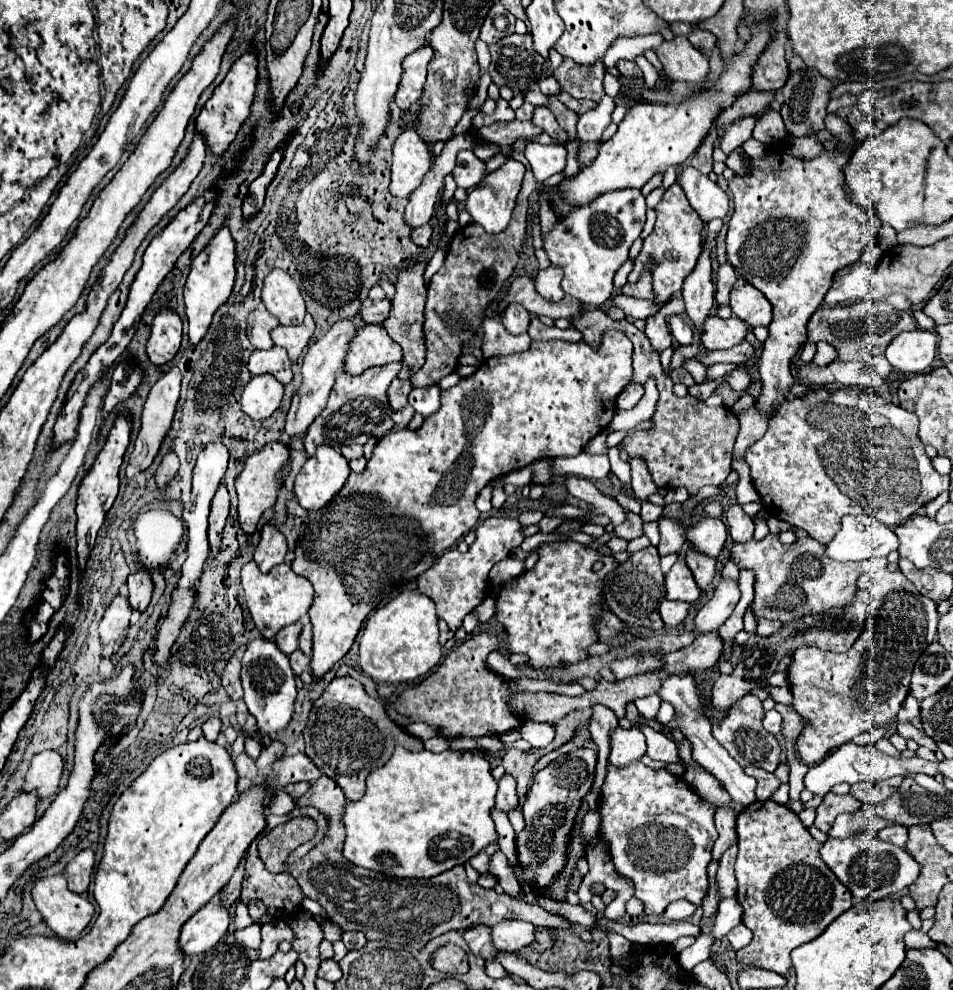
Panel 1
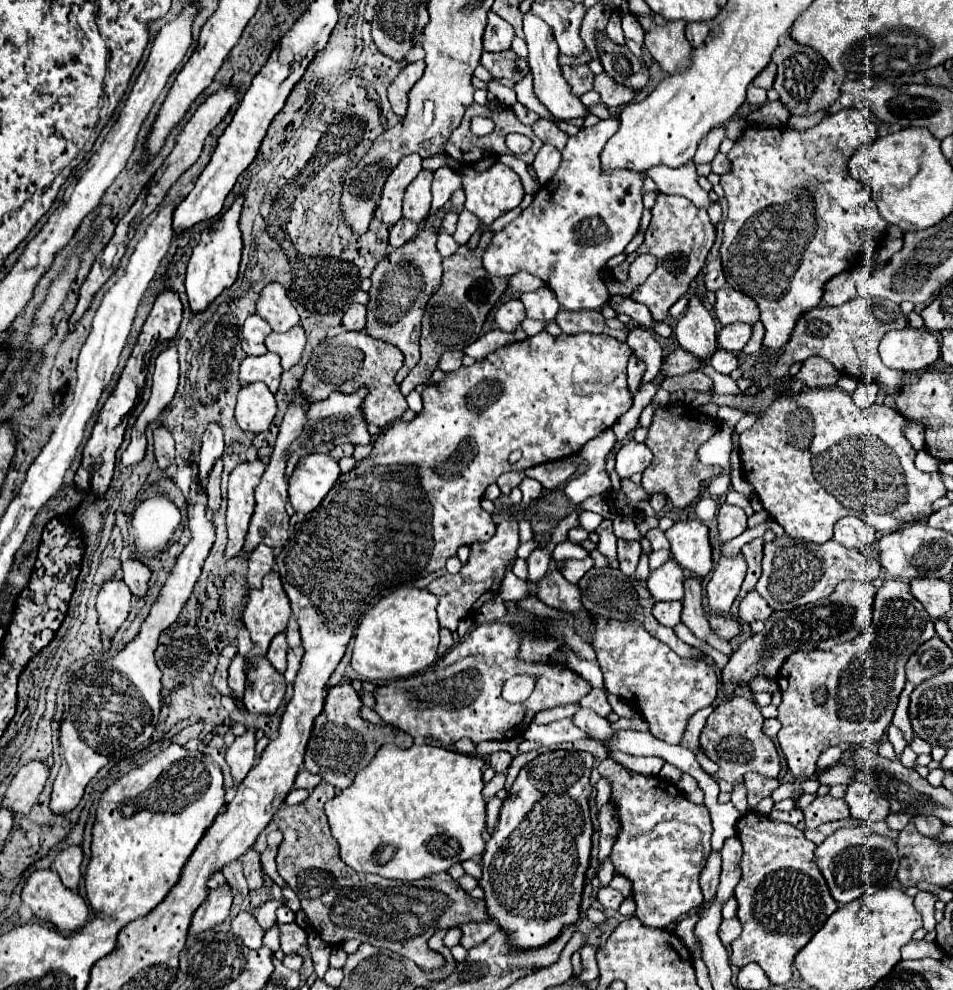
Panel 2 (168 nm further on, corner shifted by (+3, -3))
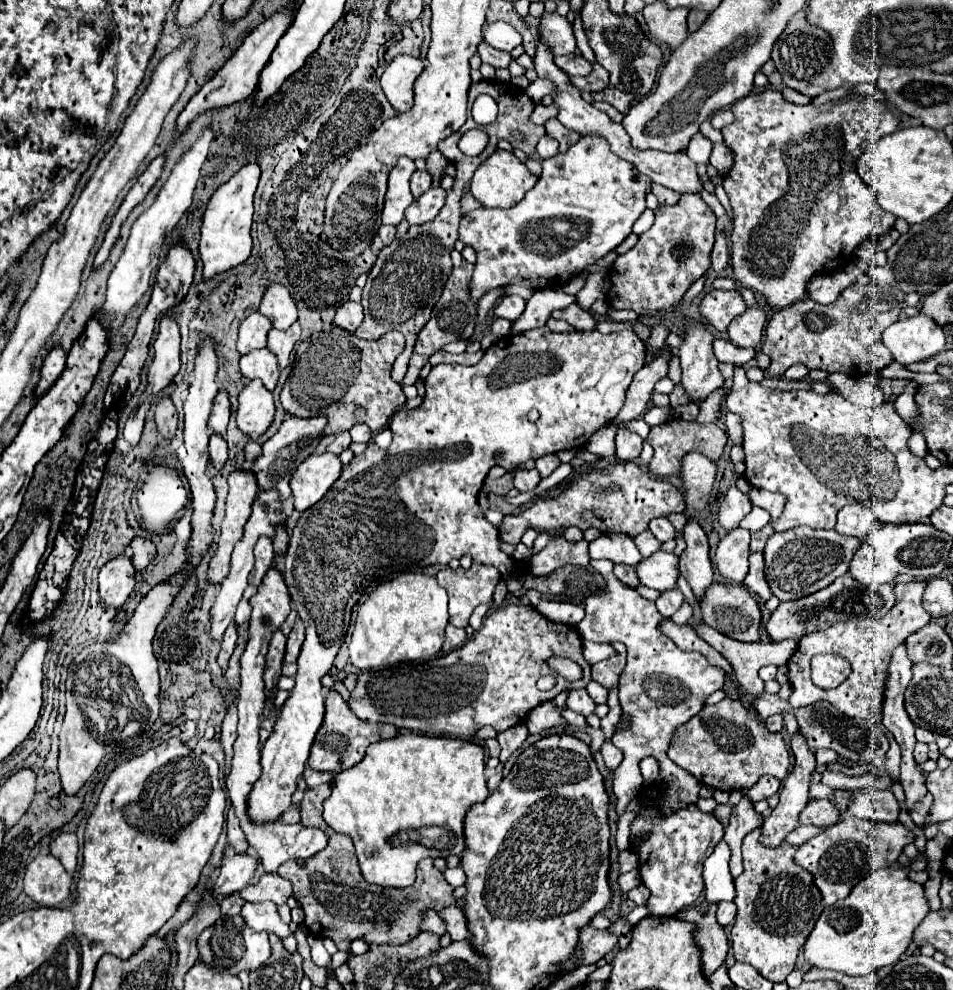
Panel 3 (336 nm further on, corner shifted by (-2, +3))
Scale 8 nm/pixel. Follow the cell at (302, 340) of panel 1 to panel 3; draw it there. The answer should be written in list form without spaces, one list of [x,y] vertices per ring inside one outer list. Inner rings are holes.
[[[293,323],[287,331],[279,331],[279,329],[271,329],[269,331],[269,335],[267,335],[267,349],[277,355],[279,369],[285,369],[289,365],[291,351],[295,349],[295,343],[299,341],[299,337],[301,337],[299,323]]]

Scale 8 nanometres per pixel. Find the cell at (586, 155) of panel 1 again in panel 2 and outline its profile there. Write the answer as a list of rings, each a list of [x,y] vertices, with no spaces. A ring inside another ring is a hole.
[[[616,115],[600,121],[594,127],[586,127],[568,139],[568,145],[562,151],[562,165],[556,171],[554,179],[544,185],[536,195],[530,207],[498,231],[484,253],[484,269],[496,277],[512,277],[520,269],[540,277],[548,287],[554,289],[560,305],[570,311],[580,309],[602,309],[608,299],[608,287],[602,281],[600,273],[606,267],[608,259],[622,253],[632,237],[638,233],[642,219],[642,175],[634,171],[616,171],[606,175],[600,171],[600,151],[606,141],[618,131],[620,121]]]

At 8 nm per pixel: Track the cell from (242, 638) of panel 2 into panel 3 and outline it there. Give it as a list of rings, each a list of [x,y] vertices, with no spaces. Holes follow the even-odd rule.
[[[241,599],[241,603],[237,605],[237,613],[235,613],[235,621],[241,625],[241,623],[247,623],[249,621],[249,615],[251,615],[251,605],[247,599]]]

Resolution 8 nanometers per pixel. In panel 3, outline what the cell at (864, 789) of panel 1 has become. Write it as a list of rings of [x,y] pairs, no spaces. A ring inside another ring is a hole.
[[[865,789],[857,791],[857,795],[851,797],[849,813],[859,819],[893,823],[899,817],[899,803],[889,789]]]

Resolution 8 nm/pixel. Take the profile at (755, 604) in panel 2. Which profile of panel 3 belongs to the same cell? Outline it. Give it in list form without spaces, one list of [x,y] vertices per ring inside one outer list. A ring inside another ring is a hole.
[[[751,553],[751,569],[747,573],[747,577],[743,579],[743,585],[753,593],[757,595],[761,601],[769,601],[771,597],[771,591],[767,587],[767,581],[765,581],[765,575],[763,575],[763,553]]]

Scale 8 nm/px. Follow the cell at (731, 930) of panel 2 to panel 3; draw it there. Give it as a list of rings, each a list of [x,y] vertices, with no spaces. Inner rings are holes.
[[[725,901],[717,905],[717,923],[721,923],[723,927],[729,927],[735,921],[737,915],[737,907],[733,901]]]

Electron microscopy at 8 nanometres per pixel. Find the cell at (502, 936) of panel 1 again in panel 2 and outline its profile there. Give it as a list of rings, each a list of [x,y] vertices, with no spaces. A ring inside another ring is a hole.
[[[488,921],[488,923],[466,923],[462,929],[462,939],[460,945],[464,945],[466,949],[472,949],[472,945],[480,945],[480,941],[484,941],[484,937],[490,937],[492,933],[500,931],[500,925]]]

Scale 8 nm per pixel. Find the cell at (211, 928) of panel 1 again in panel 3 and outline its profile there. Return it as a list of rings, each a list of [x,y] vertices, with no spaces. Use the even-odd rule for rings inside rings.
[[[235,853],[235,855],[227,857],[221,865],[221,875],[217,877],[217,881],[213,885],[213,891],[211,891],[213,897],[223,899],[223,897],[247,887],[247,883],[255,875],[257,867],[259,867],[259,859],[249,853]]]

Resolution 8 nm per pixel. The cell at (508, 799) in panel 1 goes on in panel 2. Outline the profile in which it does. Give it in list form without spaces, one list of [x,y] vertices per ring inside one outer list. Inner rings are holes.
[[[498,751],[498,753],[492,753],[492,755],[490,755],[490,767],[492,767],[496,773],[506,773],[508,767],[510,767],[510,763],[512,763],[512,757],[508,757],[508,753]]]

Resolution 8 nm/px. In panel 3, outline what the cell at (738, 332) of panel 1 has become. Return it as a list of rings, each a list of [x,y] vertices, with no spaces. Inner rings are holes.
[[[759,303],[747,307],[743,315],[731,321],[727,329],[729,341],[737,347],[757,347],[763,337],[765,323],[767,323],[767,315]]]

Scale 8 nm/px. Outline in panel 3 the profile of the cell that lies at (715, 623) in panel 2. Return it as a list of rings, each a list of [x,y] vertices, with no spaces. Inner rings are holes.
[[[713,583],[701,601],[701,613],[703,613],[703,621],[709,627],[713,627],[715,631],[719,631],[735,641],[753,643],[753,641],[759,641],[759,637],[761,637],[761,633],[759,633],[759,625],[761,625],[759,603],[743,585]]]

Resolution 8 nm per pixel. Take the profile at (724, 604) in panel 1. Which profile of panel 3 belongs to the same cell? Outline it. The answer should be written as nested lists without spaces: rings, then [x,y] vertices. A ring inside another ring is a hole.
[[[737,527],[719,541],[715,563],[723,581],[741,583],[749,571],[749,531]]]

